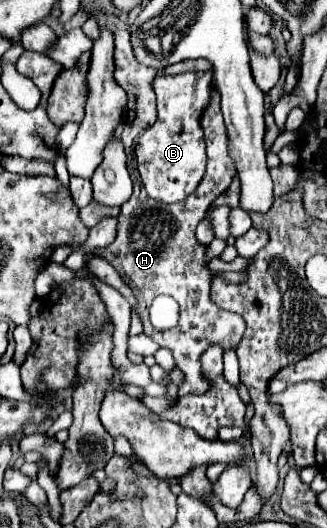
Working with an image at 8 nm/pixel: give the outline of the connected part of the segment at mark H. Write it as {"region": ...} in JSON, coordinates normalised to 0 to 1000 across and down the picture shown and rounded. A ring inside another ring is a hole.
{"region":[[[648,167],[642,197],[615,220],[615,241],[630,265],[636,314],[630,337],[606,348],[606,356],[575,371],[557,386],[502,386],[459,379],[446,360],[434,356],[434,341],[410,341],[404,375],[367,394],[361,409],[361,447],[343,462],[330,462],[330,496],[361,511],[373,530],[416,557],[416,591],[434,606],[440,633],[459,636],[483,655],[508,655],[532,670],[532,689],[563,705],[563,720],[544,731],[544,750],[569,746],[618,746],[630,742],[630,720],[612,701],[612,670],[654,648],[679,652],[679,659],[722,659],[752,614],[740,598],[679,591],[642,568],[642,530],[648,515],[624,504],[624,466],[612,466],[593,451],[593,436],[627,411],[636,390],[691,364],[709,345],[716,307],[697,295],[697,258],[679,212],[673,212],[673,182],[667,170]],[[483,557],[520,557],[550,576],[550,606],[532,621],[477,625],[459,614],[453,583]]]}

